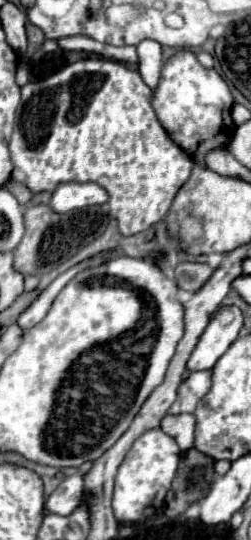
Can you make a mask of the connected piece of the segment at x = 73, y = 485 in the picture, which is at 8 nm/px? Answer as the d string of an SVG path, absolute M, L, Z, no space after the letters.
M91 463L83 465L71 477L65 477L63 483L49 495L49 499L45 503L45 507L47 507L49 513L71 515L81 505L81 497L83 497L83 475L87 473L89 467L91 467Z

